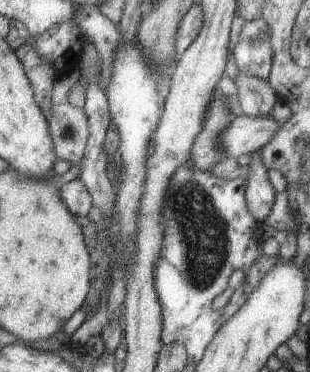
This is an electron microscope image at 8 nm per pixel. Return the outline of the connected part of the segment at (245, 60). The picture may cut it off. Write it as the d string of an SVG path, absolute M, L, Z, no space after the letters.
M265 18L246 21L233 52L235 63L243 72L268 80L273 66L271 30Z

